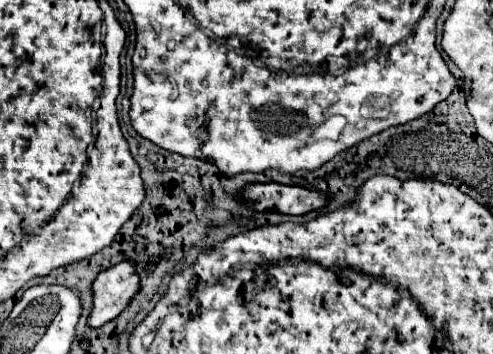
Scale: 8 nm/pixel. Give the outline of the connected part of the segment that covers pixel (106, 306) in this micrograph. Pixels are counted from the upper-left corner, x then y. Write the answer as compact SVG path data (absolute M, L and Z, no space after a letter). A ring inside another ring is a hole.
M122 261L102 273L92 283L92 311L88 315L90 327L102 327L106 321L118 317L118 313L130 303L140 289L140 279L132 261Z

